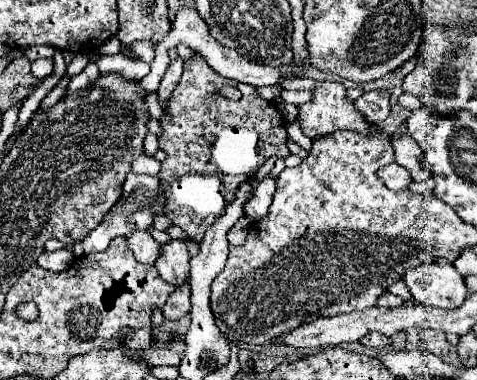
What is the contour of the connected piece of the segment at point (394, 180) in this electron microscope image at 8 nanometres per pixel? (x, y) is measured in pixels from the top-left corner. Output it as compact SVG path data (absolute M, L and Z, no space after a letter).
M391 162L391 164L383 166L383 168L379 168L375 174L391 190L405 190L409 186L409 182L411 182L411 174L407 172L407 168L399 166L397 162Z

